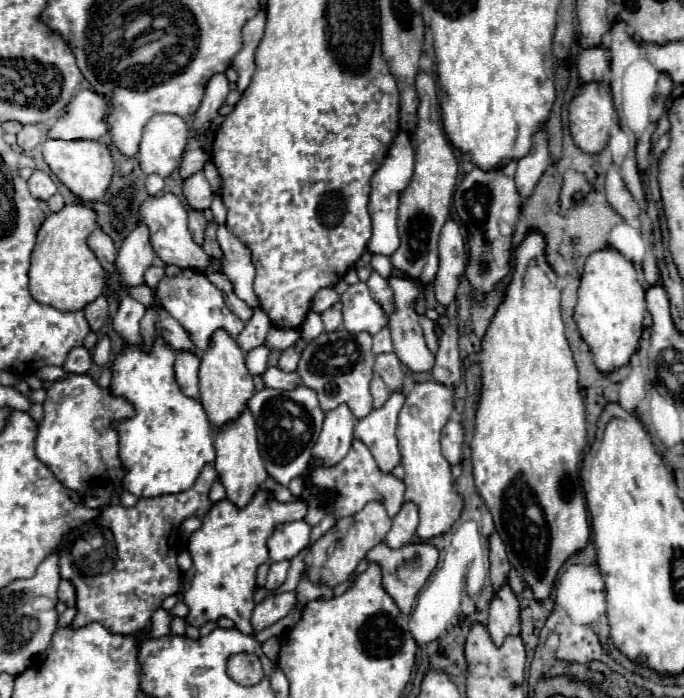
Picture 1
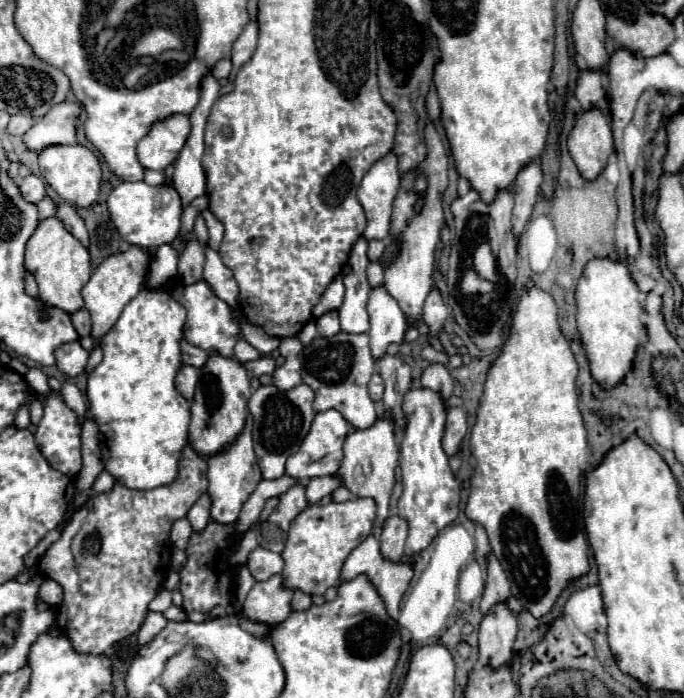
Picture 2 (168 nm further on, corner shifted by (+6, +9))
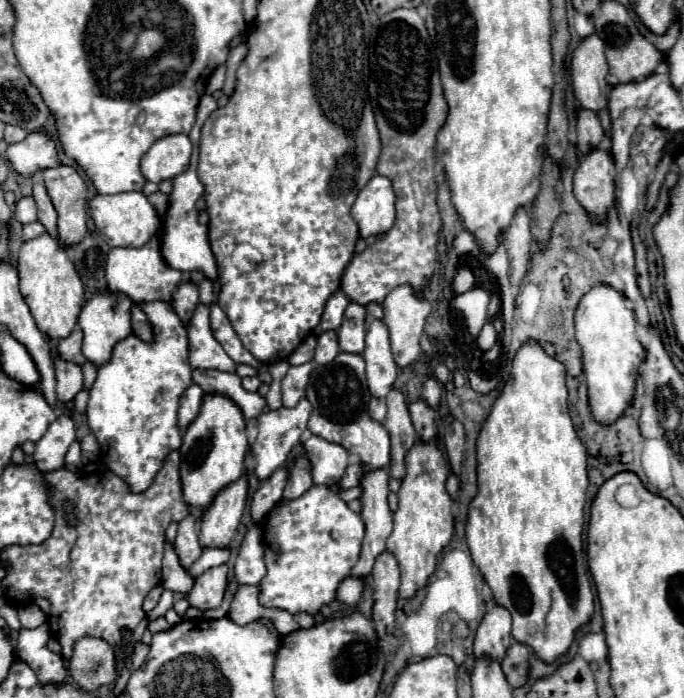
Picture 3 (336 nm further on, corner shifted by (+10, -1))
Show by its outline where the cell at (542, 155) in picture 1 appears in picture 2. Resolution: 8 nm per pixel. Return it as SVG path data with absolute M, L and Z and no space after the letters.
M529 161L529 165L525 165L521 169L521 173L517 175L515 183L513 183L513 193L515 193L515 207L513 207L513 233L519 237L531 217L533 205L537 201L537 193L539 193L539 185L543 181L543 173L541 173L541 165L539 161Z

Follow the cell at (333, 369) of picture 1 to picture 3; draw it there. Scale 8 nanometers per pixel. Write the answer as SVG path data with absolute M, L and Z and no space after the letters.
M339 353L339 357L329 365L315 365L311 381L307 387L307 399L313 405L309 419L309 429L313 435L325 441L345 447L349 453L357 455L369 469L389 467L389 435L385 427L371 419L369 415L369 387L365 379L365 361L361 355Z

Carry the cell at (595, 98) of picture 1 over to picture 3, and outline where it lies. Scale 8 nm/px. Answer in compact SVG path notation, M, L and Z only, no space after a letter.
M593 149L579 161L573 191L595 223L603 223L609 209L615 205L615 175L613 157L601 149Z

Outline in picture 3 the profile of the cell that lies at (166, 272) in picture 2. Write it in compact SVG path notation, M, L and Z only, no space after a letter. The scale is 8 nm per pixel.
M203 95L197 107L197 121L189 133L189 139L193 143L193 155L191 155L191 165L185 173L177 175L173 179L173 193L169 195L169 211L165 215L165 235L163 235L163 247L161 253L167 261L169 267L183 271L183 273L191 273L191 271L201 271L207 279L215 281L217 279L217 265L215 265L215 257L211 253L209 241L207 241L207 227L201 225L197 221L197 209L195 203L197 199L203 195L203 183L197 179L197 159L199 159L199 133L201 127L205 123L205 119L217 109L217 103L211 95Z

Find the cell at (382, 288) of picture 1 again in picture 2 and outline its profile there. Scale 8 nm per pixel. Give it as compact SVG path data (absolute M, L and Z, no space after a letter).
M385 285L373 287L369 291L369 303L367 303L369 319L371 319L371 353L375 359L385 355L385 349L389 343L403 341L405 335L405 315L401 313L397 301L389 297Z

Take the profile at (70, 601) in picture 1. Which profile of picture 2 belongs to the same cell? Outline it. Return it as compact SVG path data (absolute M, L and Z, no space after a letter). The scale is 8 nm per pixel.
M45 579L41 589L39 589L39 599L49 603L51 607L57 607L61 603L61 599L63 599L61 585L57 581L53 581L53 579Z

